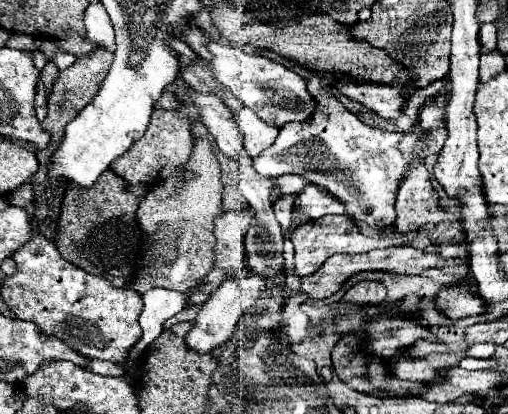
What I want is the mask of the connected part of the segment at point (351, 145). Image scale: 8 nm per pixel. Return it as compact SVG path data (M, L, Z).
M259 50L261 56L271 58L275 62L281 62L283 66L291 68L293 72L297 72L299 76L303 76L307 80L307 90L311 94L311 98L315 100L315 112L311 114L311 118L307 122L291 122L287 126L283 126L279 130L277 140L263 150L257 158L253 158L253 168L259 174L297 174L303 176L307 182L327 190L329 194L333 194L337 200L341 200L347 208L347 214L355 220L355 224L359 226L359 230L369 236L369 238L381 238L381 234L385 230L395 230L395 198L399 192L399 186L403 184L403 180L409 174L409 164L413 160L425 160L431 154L439 154L445 138L447 138L447 104L451 98L451 86L443 84L441 90L437 92L437 96L433 98L433 102L429 102L427 106L423 106L417 122L409 128L409 132L389 132L389 130L381 130L381 128L371 128L367 124L363 124L355 114L351 114L331 92L331 80L327 76L323 76L317 70L305 68L301 64L297 64L295 60L287 60L281 54L269 52L269 50Z

